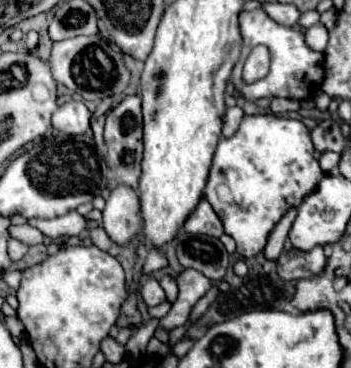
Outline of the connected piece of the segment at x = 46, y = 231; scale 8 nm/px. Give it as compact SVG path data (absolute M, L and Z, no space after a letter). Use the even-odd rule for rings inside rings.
M70 212L70 214L64 214L60 218L50 218L50 220L30 218L28 224L38 228L44 236L58 240L58 238L66 238L66 230L74 230L74 214L78 214L78 212ZM70 220L72 220L72 228L70 228Z

